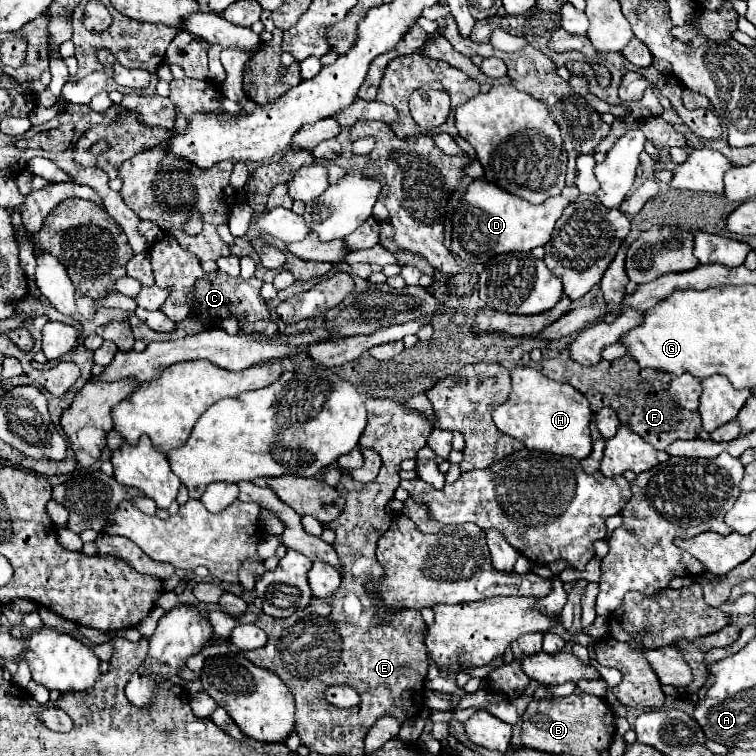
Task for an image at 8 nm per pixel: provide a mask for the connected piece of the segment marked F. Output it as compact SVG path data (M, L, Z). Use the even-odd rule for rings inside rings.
M566 347L560 351L558 357L542 361L542 373L554 381L568 381L574 389L578 389L590 401L592 413L598 413L598 409L602 407L612 407L618 413L620 423L630 425L632 431L642 435L660 451L664 451L676 439L694 439L696 431L702 427L698 411L684 411L672 403L668 395L670 373L636 369L636 361L630 355L624 355L618 361L600 361L598 365L584 367L570 357L570 347ZM638 379L650 379L652 383L642 385L636 383Z

